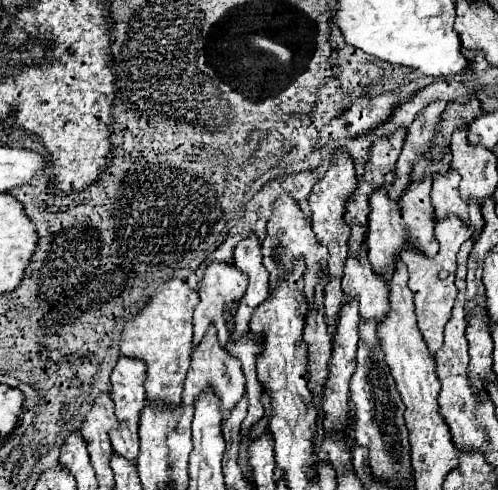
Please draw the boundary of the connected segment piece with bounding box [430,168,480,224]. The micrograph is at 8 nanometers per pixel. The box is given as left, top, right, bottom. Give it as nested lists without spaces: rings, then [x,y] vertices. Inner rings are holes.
[[[450,168],[446,174],[434,176],[430,198],[432,198],[434,210],[438,212],[440,218],[448,216],[448,214],[456,214],[466,224],[470,224],[470,210],[478,210],[478,218],[480,218],[480,206],[470,204],[468,200],[460,198],[458,182],[460,182],[460,176],[454,168]]]

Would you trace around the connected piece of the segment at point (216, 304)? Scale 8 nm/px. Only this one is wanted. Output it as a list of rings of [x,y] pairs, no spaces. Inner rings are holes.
[[[210,262],[204,270],[204,278],[200,280],[198,286],[198,294],[200,294],[200,304],[194,308],[194,340],[192,346],[198,346],[202,336],[206,334],[208,326],[214,324],[218,328],[218,340],[224,346],[228,332],[226,332],[226,320],[224,320],[224,308],[232,308],[236,306],[238,298],[246,292],[246,274],[238,272],[236,264],[228,264],[228,262]]]

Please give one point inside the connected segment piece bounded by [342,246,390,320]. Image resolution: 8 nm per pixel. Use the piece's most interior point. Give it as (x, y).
(359, 281)

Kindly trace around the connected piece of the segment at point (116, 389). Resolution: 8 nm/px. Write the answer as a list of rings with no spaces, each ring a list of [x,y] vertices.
[[[120,356],[112,374],[110,374],[110,396],[114,400],[114,414],[118,420],[118,426],[110,430],[110,440],[112,440],[112,448],[118,456],[124,456],[126,460],[136,460],[138,458],[138,420],[140,420],[140,412],[146,404],[146,396],[144,396],[144,378],[146,378],[146,364],[144,360],[138,358],[126,358]]]

